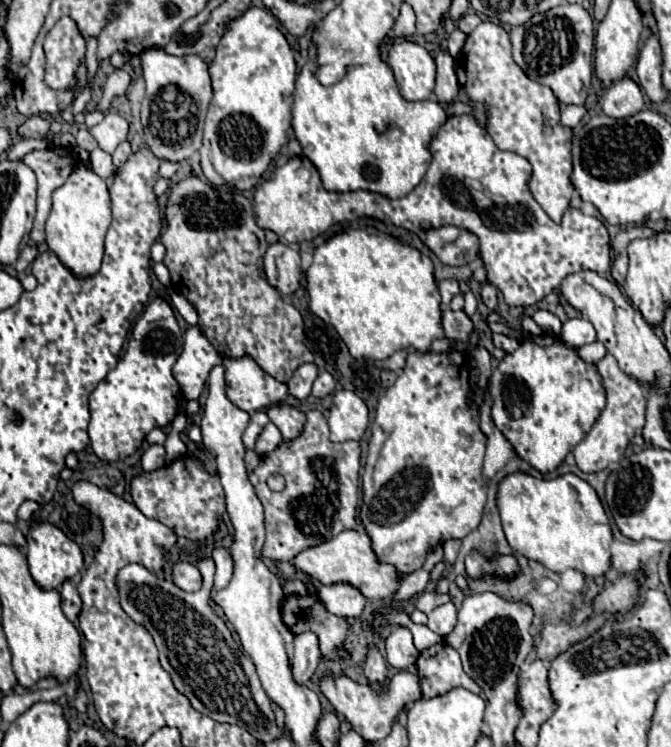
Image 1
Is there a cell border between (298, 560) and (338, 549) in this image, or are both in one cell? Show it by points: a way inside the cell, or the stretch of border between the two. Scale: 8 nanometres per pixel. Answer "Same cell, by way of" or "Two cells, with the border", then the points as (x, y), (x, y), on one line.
Same cell, by way of (302, 557)

